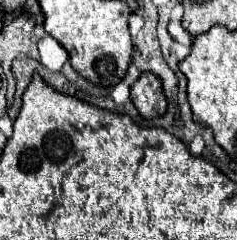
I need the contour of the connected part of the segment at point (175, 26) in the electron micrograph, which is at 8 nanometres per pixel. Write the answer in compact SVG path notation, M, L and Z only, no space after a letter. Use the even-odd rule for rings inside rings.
M171 21L171 23L169 23L169 35L171 35L175 41L179 41L179 43L183 43L183 45L187 45L187 47L191 47L191 43L193 43L193 35L183 29L181 21Z

